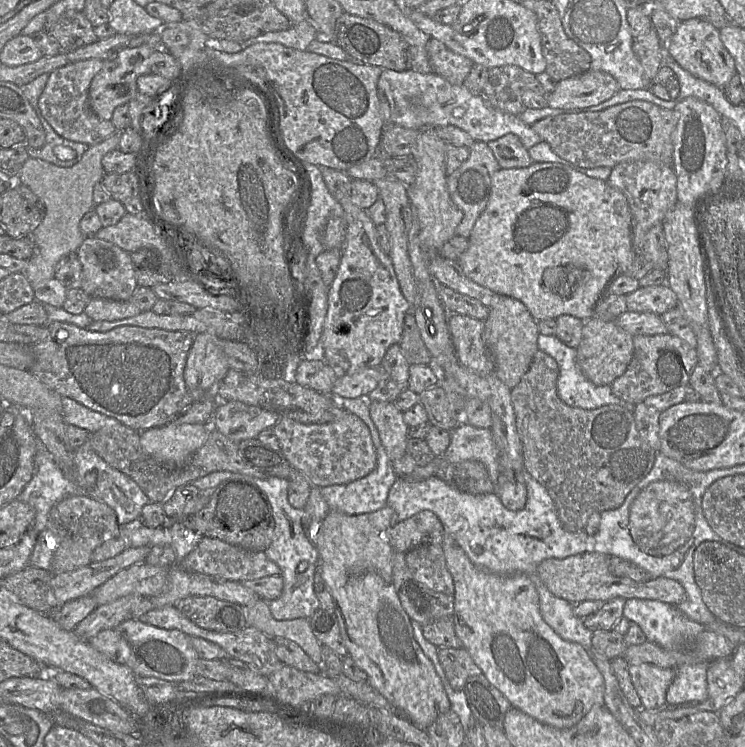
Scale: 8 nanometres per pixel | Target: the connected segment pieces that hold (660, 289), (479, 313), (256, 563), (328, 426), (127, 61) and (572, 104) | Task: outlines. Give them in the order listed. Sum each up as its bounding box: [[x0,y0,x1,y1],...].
[[626,285,678,315],[436,283,489,321],[177,537,281,582],[272,406,377,488],[89,44,156,120],[546,70,621,108]]

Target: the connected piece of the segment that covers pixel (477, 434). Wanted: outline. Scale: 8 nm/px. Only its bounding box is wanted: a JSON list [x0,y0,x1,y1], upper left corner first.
[440,424,502,486]

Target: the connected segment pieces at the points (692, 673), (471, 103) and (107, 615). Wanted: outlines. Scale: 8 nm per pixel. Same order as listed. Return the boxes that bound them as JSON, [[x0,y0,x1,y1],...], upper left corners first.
[[666,662,708,705],[378,69,542,149],[73,596,150,642]]

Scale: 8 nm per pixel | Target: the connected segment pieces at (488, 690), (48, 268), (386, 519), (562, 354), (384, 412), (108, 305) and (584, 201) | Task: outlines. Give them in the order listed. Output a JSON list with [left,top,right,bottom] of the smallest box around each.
[[463,673,512,730],[16,131,121,285],[315,505,451,730],[538,335,620,410],[370,401,407,462],[84,297,141,321],[457,162,636,321]]

